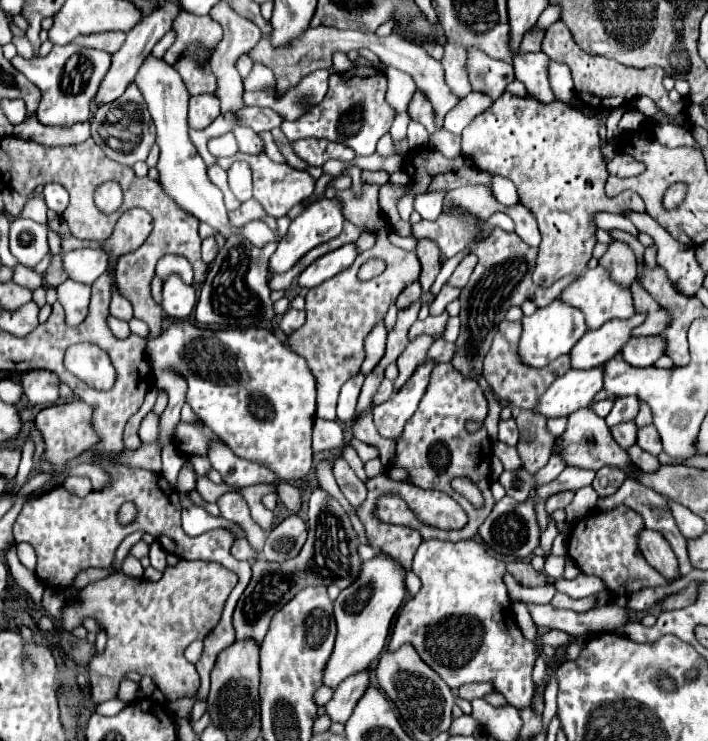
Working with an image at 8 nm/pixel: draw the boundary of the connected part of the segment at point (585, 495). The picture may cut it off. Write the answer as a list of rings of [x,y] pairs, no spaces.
[[[591,485],[581,487],[581,489],[575,493],[575,497],[573,497],[571,507],[565,509],[567,523],[575,523],[575,521],[579,521],[581,517],[585,517],[587,513],[591,513],[591,511],[595,509],[595,505],[597,505],[597,499],[599,499],[599,495],[597,495],[597,491],[595,491]]]

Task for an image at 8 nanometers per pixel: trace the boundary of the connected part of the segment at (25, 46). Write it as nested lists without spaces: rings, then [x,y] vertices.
[[[13,37],[13,45],[17,47],[17,53],[19,53],[21,57],[27,57],[27,59],[35,57],[33,47],[31,47],[31,43],[27,41],[27,37]]]

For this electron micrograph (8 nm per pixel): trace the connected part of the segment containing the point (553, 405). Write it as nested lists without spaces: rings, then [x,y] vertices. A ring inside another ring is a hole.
[[[587,369],[587,371],[567,371],[557,377],[551,387],[539,397],[533,413],[551,417],[569,417],[573,411],[581,407],[589,407],[593,397],[603,389],[603,369]]]

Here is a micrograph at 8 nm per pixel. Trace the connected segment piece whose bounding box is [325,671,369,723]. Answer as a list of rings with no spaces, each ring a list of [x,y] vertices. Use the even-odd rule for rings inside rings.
[[[361,671],[343,681],[343,685],[335,689],[331,701],[325,705],[325,715],[329,715],[329,719],[335,723],[345,723],[351,717],[353,707],[357,705],[361,695],[365,693],[367,685],[369,685],[369,671]]]

